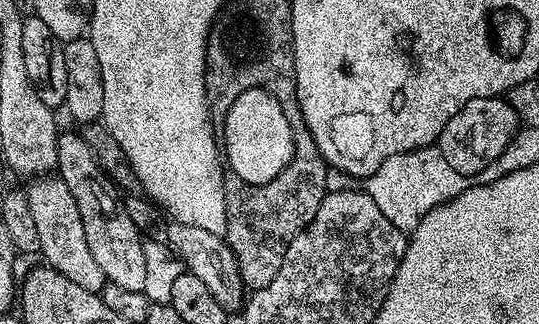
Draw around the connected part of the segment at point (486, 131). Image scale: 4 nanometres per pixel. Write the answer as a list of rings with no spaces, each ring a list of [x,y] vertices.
[[[502,96],[469,99],[469,103],[465,103],[465,107],[445,123],[437,147],[453,171],[478,175],[506,151],[520,128],[517,111]]]

